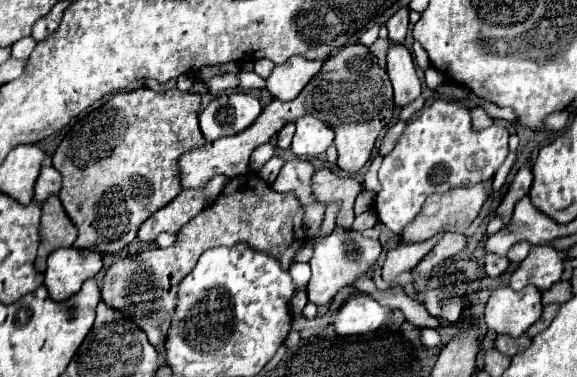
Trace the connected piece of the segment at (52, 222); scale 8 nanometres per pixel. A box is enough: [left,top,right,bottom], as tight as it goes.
[36,197,78,271]

